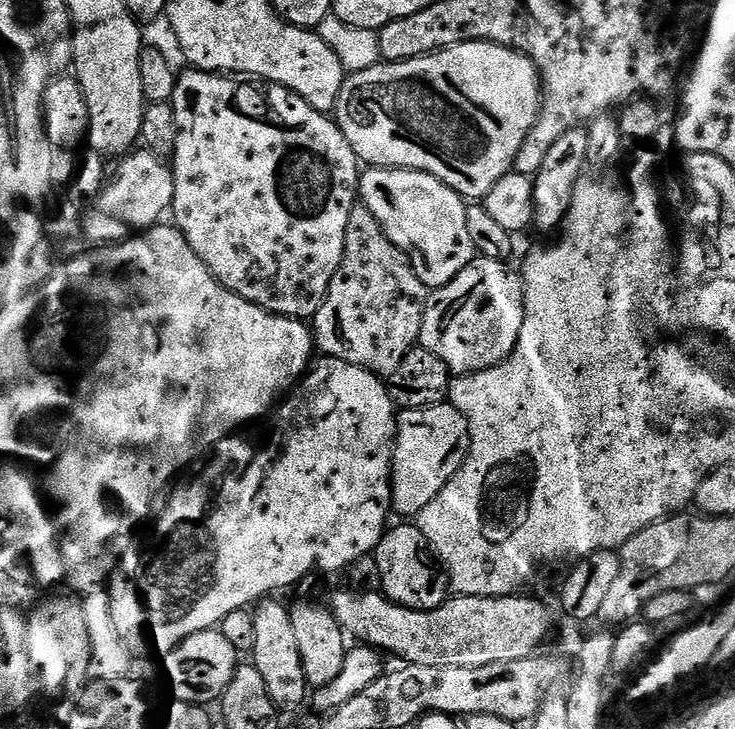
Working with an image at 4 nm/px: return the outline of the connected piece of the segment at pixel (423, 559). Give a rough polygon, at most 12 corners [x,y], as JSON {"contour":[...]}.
{"contour":[[420,527],[385,531],[374,553],[379,587],[423,612],[450,581]]}

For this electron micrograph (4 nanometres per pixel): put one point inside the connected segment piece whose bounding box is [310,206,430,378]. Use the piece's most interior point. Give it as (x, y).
(372, 315)

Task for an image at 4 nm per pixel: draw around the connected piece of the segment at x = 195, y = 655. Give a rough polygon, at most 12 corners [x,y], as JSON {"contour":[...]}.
{"contour":[[216,628],[162,660],[172,696],[215,705],[238,654]]}

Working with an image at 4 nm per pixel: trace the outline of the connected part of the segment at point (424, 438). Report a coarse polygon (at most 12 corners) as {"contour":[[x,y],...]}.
{"contour":[[450,402],[403,409],[392,506],[420,511],[468,457],[466,418]]}

